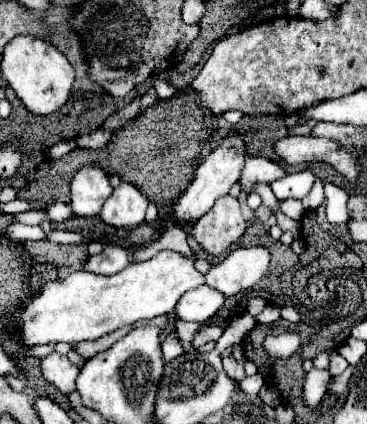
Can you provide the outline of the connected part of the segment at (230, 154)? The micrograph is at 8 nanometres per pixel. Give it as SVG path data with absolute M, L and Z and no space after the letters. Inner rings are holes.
M236 134L236 136L228 136L220 142L220 146L216 150L212 150L204 162L198 166L196 176L192 180L192 184L188 186L188 190L182 194L182 198L176 202L174 206L174 218L180 222L196 222L200 220L212 206L214 202L228 194L232 184L240 178L242 168L244 168L244 160L246 160L246 142L244 136Z

